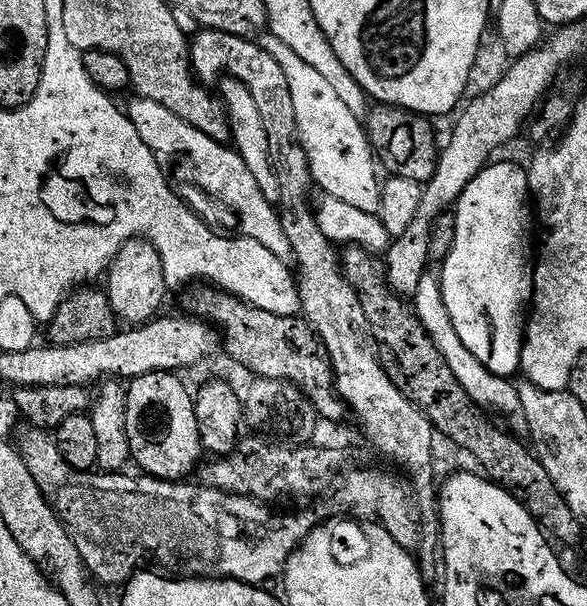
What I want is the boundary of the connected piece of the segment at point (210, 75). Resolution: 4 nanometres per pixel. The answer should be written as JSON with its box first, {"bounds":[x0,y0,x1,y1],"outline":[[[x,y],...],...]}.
{"bounds":[189,29,440,580],"outline":[[[199,29],[189,39],[190,69],[206,84],[213,83],[219,76],[239,78],[248,92],[252,92],[256,108],[260,108],[264,132],[268,132],[272,168],[276,172],[276,180],[280,180],[280,196],[276,203],[280,228],[284,228],[284,236],[288,236],[288,244],[292,244],[293,265],[298,265],[296,285],[301,317],[318,333],[334,373],[334,389],[345,402],[347,411],[358,417],[363,436],[384,457],[394,458],[396,465],[403,466],[410,473],[408,482],[412,487],[412,501],[420,527],[416,561],[423,579],[430,580],[434,569],[440,566],[436,557],[440,550],[436,490],[433,485],[430,487],[431,441],[435,429],[426,415],[407,400],[406,393],[384,372],[380,358],[374,355],[373,348],[362,335],[366,317],[360,308],[358,294],[342,275],[339,251],[335,243],[320,232],[312,202],[309,202],[312,179],[308,156],[297,139],[296,112],[292,108],[292,92],[288,92],[284,68],[280,68],[280,64],[272,60],[272,56],[257,41],[250,41],[254,40],[241,34]]]}

